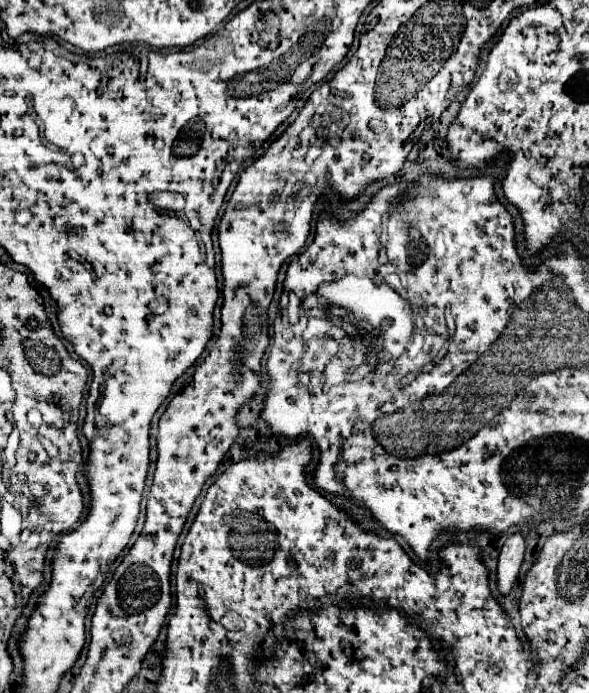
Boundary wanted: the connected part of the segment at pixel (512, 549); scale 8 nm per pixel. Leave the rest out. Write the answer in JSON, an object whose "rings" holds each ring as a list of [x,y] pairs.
{"rings":[[[521,532],[511,534],[499,554],[499,566],[497,566],[497,584],[499,584],[499,592],[507,594],[519,574],[519,568],[523,564],[523,556],[525,556],[525,538]]]}

